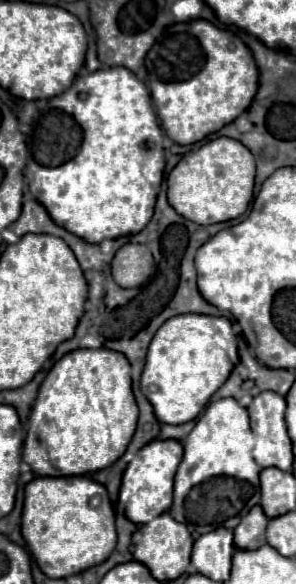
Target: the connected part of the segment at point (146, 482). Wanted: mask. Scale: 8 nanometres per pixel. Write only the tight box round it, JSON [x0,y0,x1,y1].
[119,439,183,523]

